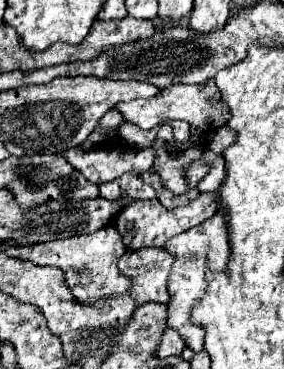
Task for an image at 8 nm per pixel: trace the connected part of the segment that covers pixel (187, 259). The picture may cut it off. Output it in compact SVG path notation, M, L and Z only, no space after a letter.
M218 213L212 219L192 227L190 231L174 235L172 239L168 239L164 243L162 249L168 251L170 255L174 255L174 267L172 267L170 279L168 279L168 295L170 295L168 319L170 319L170 327L176 329L182 335L182 339L186 341L186 345L198 353L198 351L204 349L202 347L202 343L204 343L204 329L190 321L190 309L202 297L202 293L206 289L206 281L204 281L206 267L212 269L212 271L226 269L228 249L230 247L228 247L228 233L226 233L226 219L224 219L224 215Z

